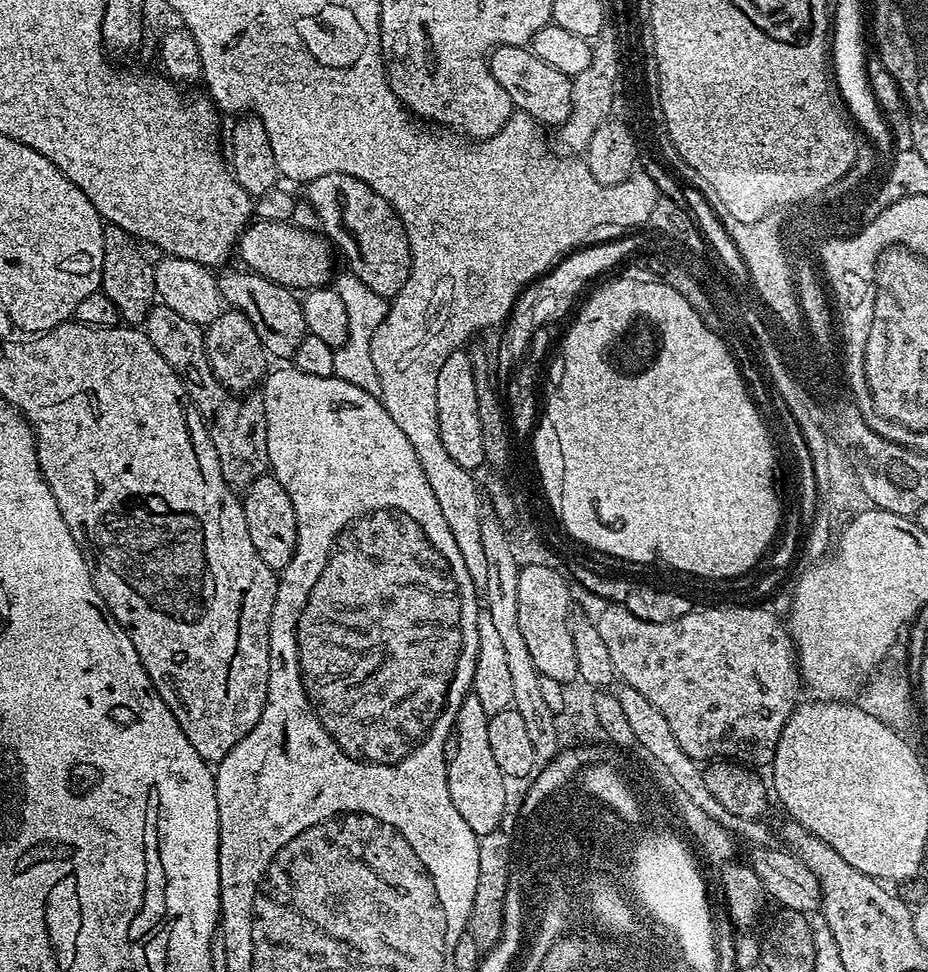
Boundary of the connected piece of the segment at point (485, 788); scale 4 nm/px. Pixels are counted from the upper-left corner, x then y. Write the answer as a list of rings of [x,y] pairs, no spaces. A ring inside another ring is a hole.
[[[469,693],[459,707],[453,728],[453,756],[449,757],[447,788],[458,814],[479,838],[499,828],[505,819],[504,773],[491,753],[489,720],[476,695]],[[504,816],[504,817],[503,817]]]

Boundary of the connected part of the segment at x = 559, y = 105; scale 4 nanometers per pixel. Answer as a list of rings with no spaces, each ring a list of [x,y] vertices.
[[[502,46],[492,51],[488,58],[490,74],[494,74],[494,82],[506,90],[513,109],[525,112],[537,125],[554,124],[560,126],[572,110],[573,77],[562,74],[562,70],[554,70],[554,66],[542,62],[528,46]]]

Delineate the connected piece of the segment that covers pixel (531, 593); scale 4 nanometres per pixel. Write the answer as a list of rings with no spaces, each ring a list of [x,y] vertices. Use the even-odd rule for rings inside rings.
[[[553,565],[521,567],[518,574],[518,627],[522,629],[522,638],[530,649],[530,658],[534,658],[534,666],[540,675],[552,678],[558,683],[568,683],[578,676],[578,658],[574,658],[574,638],[570,623],[570,609],[573,605],[571,606],[572,596],[568,593],[569,581],[565,573],[560,573],[557,568]]]

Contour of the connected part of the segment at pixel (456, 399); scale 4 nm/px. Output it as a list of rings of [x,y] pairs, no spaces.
[[[457,350],[442,362],[442,370],[438,370],[437,383],[438,397],[438,438],[442,438],[442,447],[450,459],[458,466],[469,470],[476,470],[476,467],[485,463],[482,448],[481,421],[478,419],[477,391],[475,389],[475,376],[472,369],[472,362],[469,353],[464,350]]]

